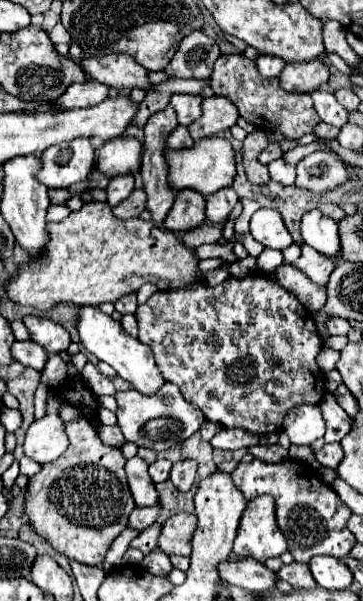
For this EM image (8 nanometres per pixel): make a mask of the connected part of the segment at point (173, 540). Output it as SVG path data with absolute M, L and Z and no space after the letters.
M177 513L169 517L159 535L159 549L167 555L191 555L191 535L197 525L193 513Z

